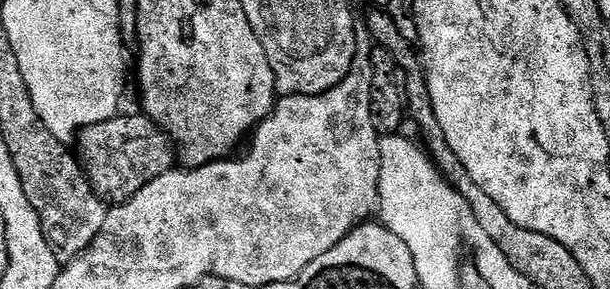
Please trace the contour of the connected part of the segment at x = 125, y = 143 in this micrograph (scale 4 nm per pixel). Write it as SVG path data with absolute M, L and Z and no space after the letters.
M116 115L108 122L82 129L76 136L76 152L94 191L111 205L131 200L137 192L144 190L144 186L148 186L148 182L171 171L176 164L176 152L170 137L149 116L137 115Z

